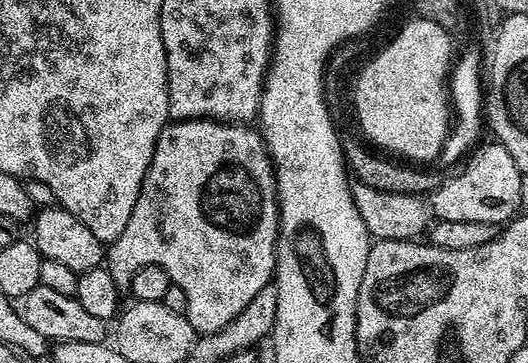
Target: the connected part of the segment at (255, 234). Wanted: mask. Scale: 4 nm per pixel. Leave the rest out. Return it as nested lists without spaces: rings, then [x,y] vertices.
[[[181,119],[169,122],[162,129],[158,141],[154,145],[154,157],[150,161],[150,169],[142,181],[142,189],[138,193],[138,201],[134,201],[134,213],[130,213],[130,221],[126,221],[126,229],[122,229],[122,237],[118,237],[106,247],[106,266],[110,277],[114,277],[114,285],[121,289],[131,288],[134,273],[142,269],[142,265],[162,265],[172,278],[173,284],[186,285],[188,292],[188,320],[197,333],[209,335],[234,321],[236,315],[254,301],[262,289],[273,282],[276,273],[276,238],[280,232],[280,201],[276,197],[276,175],[272,172],[272,160],[268,157],[268,148],[264,146],[264,136],[252,125],[238,123],[219,123],[217,119]]]

